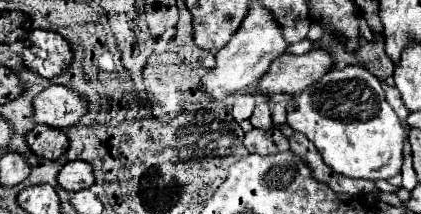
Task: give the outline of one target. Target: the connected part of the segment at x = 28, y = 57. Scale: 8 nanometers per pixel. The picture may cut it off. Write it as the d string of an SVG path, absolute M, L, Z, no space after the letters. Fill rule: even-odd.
M52 29L32 31L24 39L24 51L20 55L24 65L42 77L56 77L64 73L74 61L70 41Z

